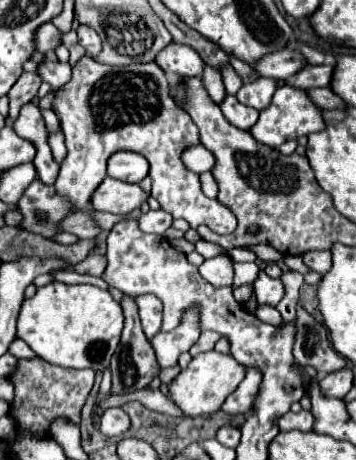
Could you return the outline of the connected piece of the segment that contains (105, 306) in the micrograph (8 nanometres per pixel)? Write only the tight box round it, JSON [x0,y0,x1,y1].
[17,282,123,370]

